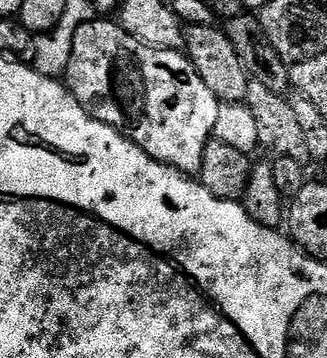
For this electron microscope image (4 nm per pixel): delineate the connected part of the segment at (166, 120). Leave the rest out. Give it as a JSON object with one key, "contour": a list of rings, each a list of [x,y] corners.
{"contour":[[[97,17],[74,33],[74,49],[70,53],[66,86],[76,100],[87,106],[89,115],[120,131],[152,159],[167,163],[189,177],[199,176],[202,153],[206,153],[208,140],[213,138],[214,121],[218,121],[218,109],[222,104],[214,93],[210,93],[206,81],[202,81],[198,69],[183,50],[163,51],[161,47],[148,47],[130,37],[119,22]]]}

